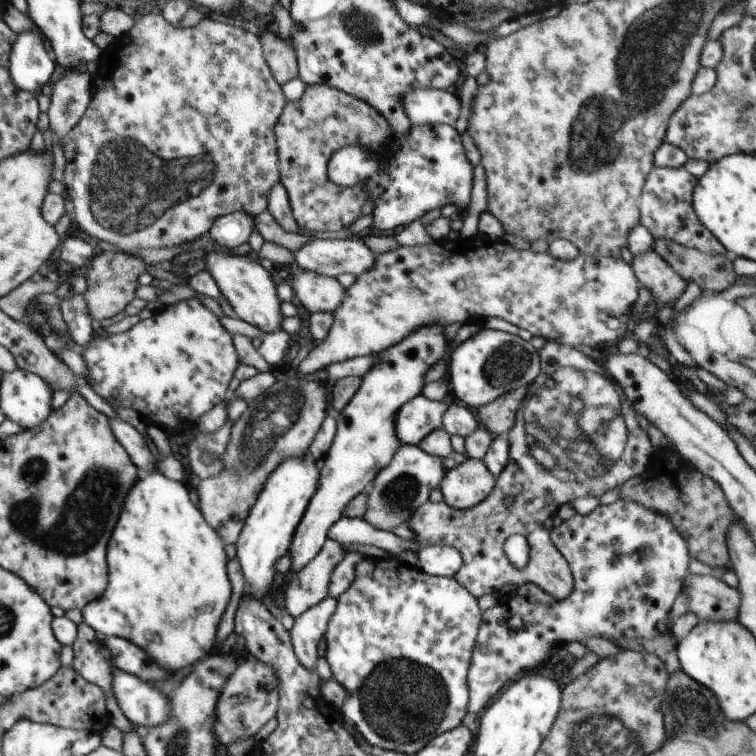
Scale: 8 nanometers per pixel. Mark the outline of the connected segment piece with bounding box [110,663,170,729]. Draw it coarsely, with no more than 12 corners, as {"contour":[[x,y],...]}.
{"contour":[[110,663],[112,692],[139,728],[170,718],[166,693]]}

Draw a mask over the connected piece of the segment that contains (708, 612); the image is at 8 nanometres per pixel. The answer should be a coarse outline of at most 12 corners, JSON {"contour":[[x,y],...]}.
{"contour":[[690,574],[683,592],[699,621],[738,618],[742,596],[722,579]]}

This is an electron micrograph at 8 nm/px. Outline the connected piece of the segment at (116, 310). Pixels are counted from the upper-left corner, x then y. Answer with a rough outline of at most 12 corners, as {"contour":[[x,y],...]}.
{"contour":[[104,250],[81,269],[101,322],[135,298],[143,256]]}

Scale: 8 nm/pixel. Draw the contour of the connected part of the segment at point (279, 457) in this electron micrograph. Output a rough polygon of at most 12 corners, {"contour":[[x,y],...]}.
{"contour":[[289,371],[232,426],[224,470],[195,488],[236,544],[271,471],[308,453],[325,383]]}

